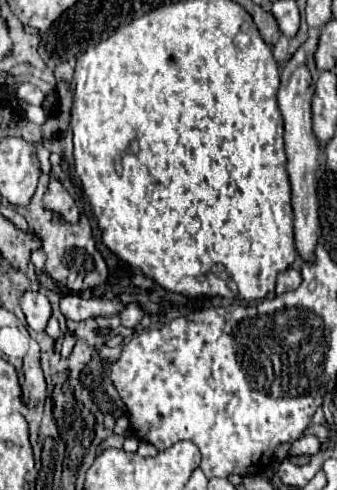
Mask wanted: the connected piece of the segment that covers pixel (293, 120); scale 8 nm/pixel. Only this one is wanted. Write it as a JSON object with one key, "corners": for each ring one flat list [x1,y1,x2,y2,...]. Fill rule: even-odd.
{"corners":[[308,37,290,63,282,69,282,83,278,91,278,105,284,115,284,141,288,155,288,175,292,185,292,207,294,207,294,243,296,251,304,261,314,261,314,249,318,243,318,201,316,201,316,171,318,171,318,139,312,131,312,95,316,85,316,65,314,51,318,47,318,37]]}

